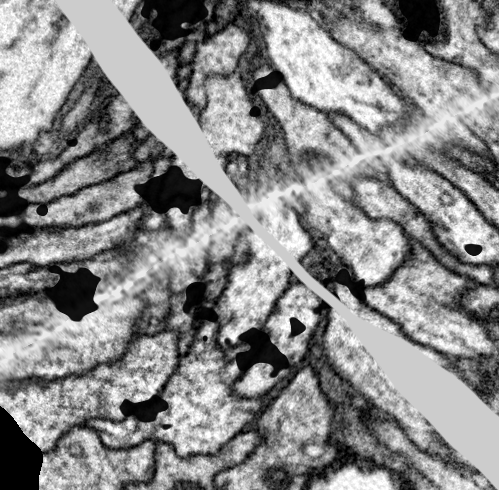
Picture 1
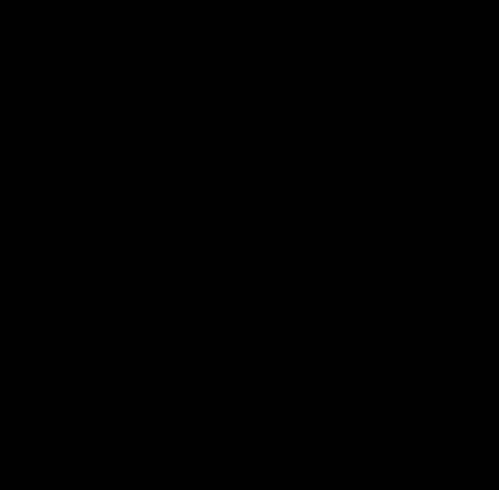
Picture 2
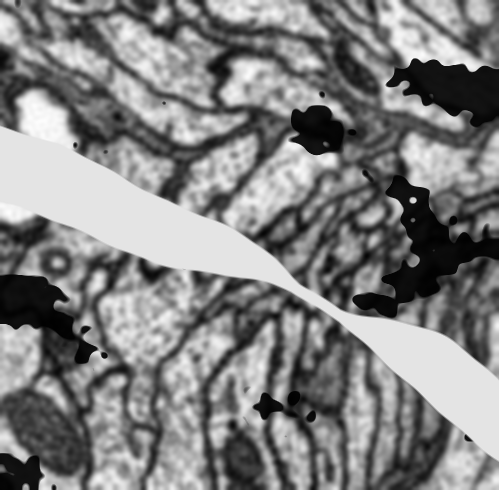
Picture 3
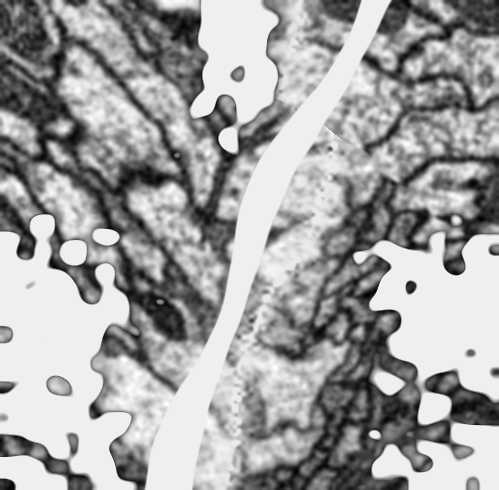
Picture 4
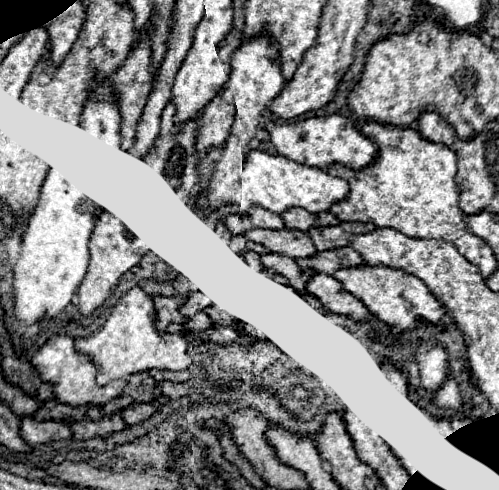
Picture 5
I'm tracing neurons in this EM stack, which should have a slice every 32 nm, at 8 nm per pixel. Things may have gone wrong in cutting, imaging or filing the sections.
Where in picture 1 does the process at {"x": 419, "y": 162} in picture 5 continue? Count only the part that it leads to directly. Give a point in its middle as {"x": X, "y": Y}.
{"x": 194, "y": 413}

